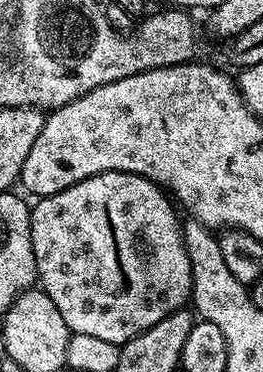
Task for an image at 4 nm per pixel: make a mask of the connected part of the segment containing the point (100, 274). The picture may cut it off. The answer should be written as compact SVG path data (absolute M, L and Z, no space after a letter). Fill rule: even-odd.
M110 171L82 179L78 183L74 183L74 187L66 187L66 191L58 191L49 197L39 198L35 204L31 206L30 239L34 243L38 285L46 295L50 295L50 299L54 299L54 307L58 307L62 319L66 319L69 334L94 335L97 339L106 339L106 343L122 346L142 331L154 327L154 323L162 323L162 319L166 319L166 315L183 309L189 304L192 295L192 272L190 271L190 259L184 246L182 221L181 218L176 218L176 213L172 210L173 202L170 200L169 194L156 182L149 181L147 177L139 177L137 173Z

